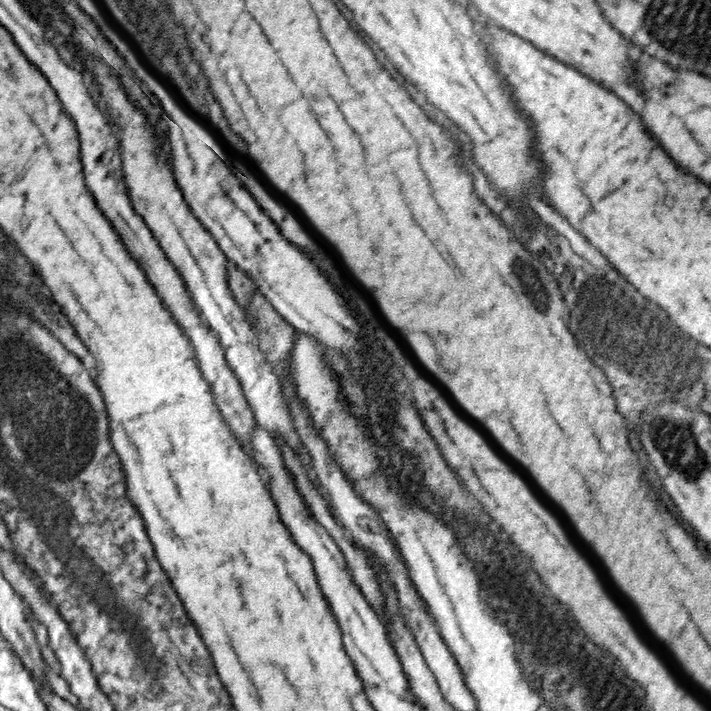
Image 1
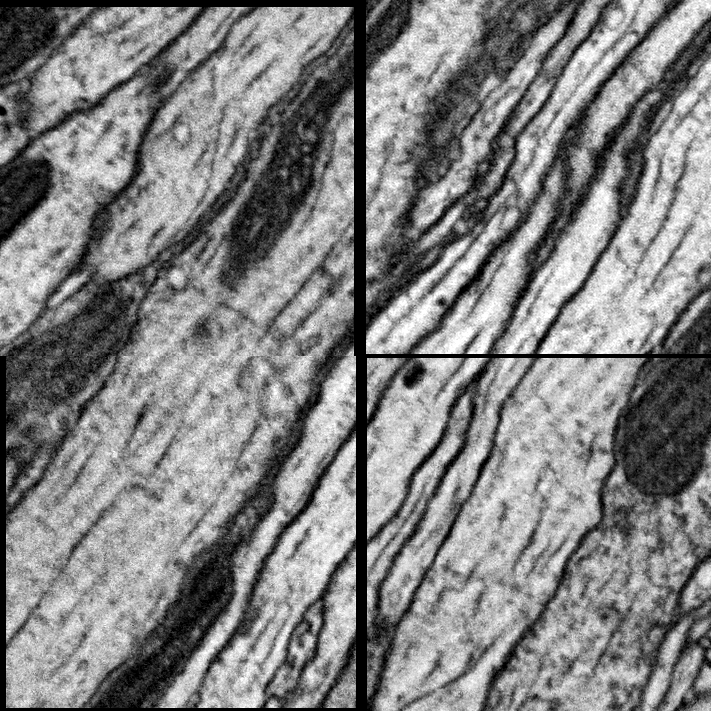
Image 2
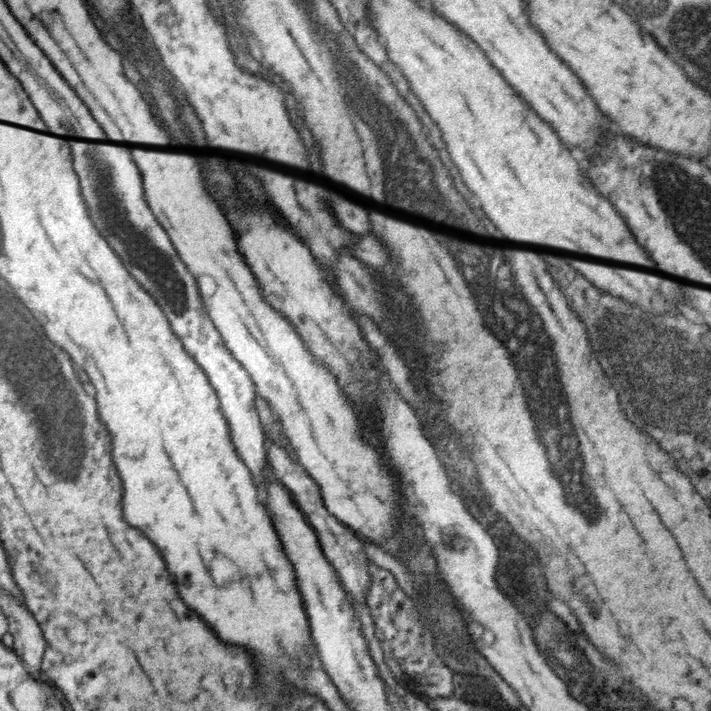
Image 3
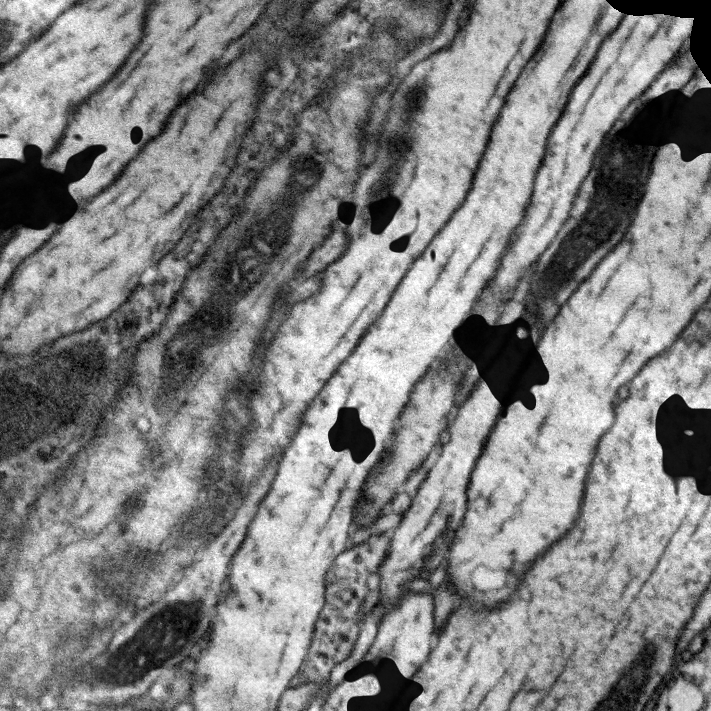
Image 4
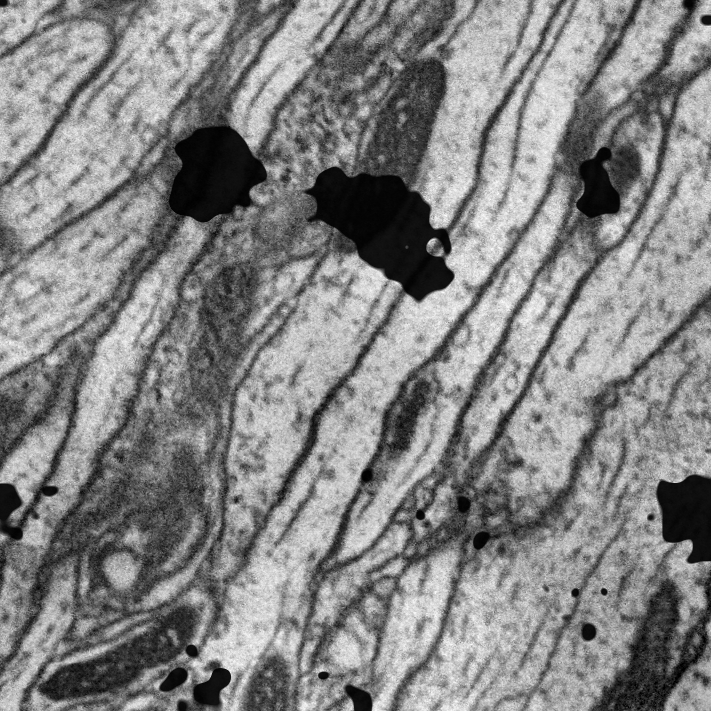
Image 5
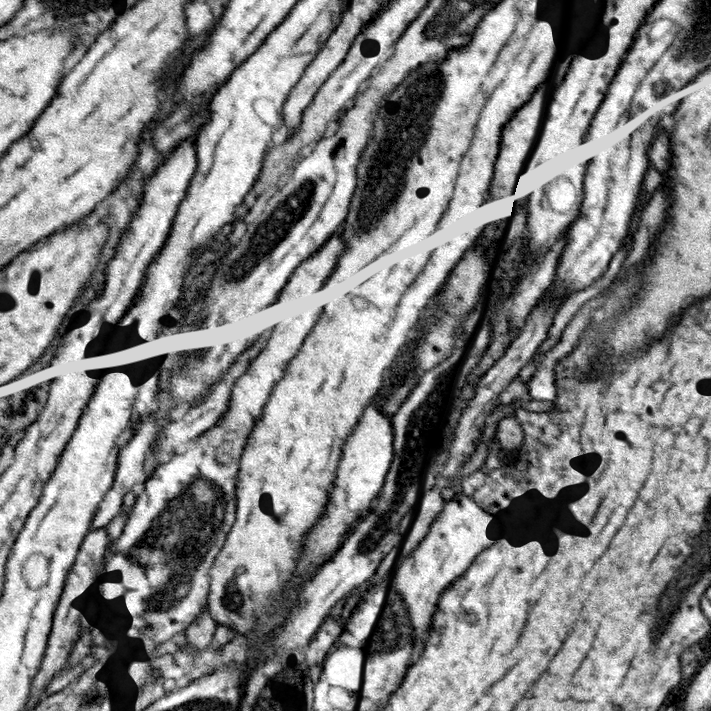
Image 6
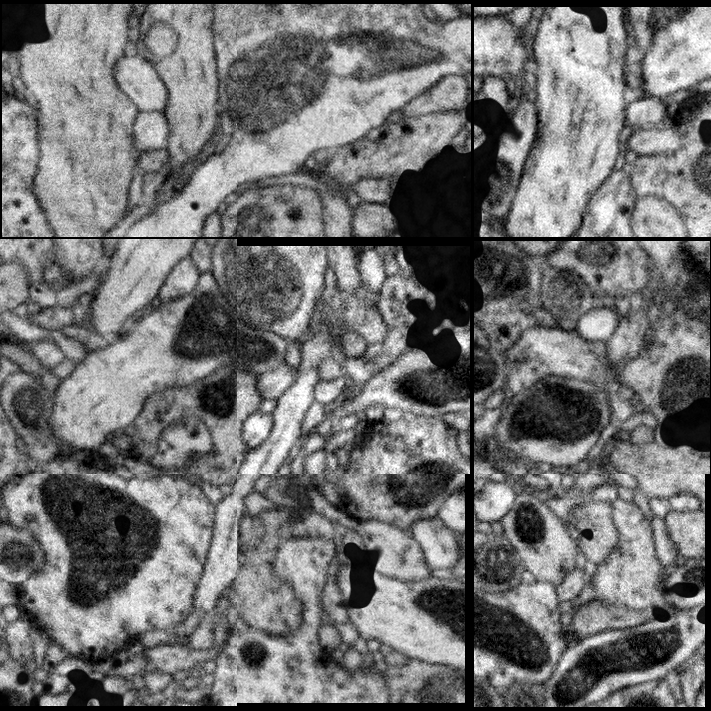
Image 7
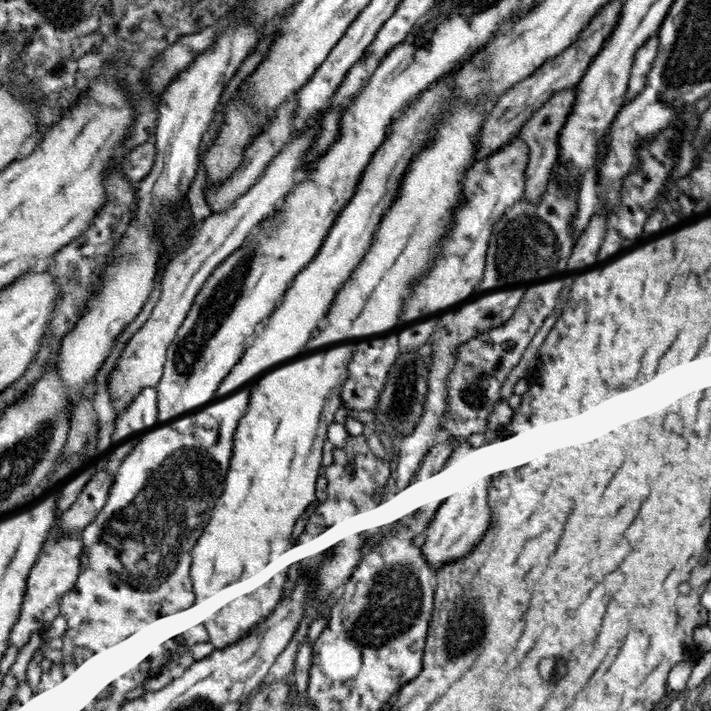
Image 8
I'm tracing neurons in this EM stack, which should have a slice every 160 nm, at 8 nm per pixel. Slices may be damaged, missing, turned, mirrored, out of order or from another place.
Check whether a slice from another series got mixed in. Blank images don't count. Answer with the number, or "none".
7

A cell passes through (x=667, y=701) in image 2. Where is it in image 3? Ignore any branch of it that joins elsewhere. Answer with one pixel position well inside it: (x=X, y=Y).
(x=29, y=642)

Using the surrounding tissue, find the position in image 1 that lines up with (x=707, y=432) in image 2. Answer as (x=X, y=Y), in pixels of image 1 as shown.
(x=10, y=418)

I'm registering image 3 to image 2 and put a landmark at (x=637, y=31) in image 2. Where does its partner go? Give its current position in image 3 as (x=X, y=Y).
(x=82, y=39)

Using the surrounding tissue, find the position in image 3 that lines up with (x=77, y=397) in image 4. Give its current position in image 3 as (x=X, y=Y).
(x=635, y=388)

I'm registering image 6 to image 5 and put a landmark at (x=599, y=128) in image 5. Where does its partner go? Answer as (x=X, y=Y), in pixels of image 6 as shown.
(x=583, y=120)

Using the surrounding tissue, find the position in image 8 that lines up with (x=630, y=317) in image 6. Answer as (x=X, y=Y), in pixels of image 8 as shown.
(x=619, y=277)

